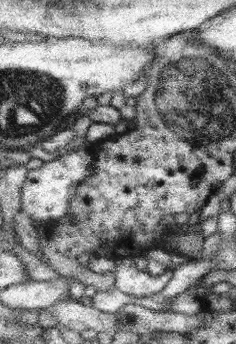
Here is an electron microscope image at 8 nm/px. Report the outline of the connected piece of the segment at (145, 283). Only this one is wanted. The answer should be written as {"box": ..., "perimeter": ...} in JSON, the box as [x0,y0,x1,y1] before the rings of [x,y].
{"box":[117,252,193,297],"perimeter":[[[172,252],[169,270],[164,275],[151,275],[148,271],[140,270],[136,265],[134,256],[117,260],[117,285],[122,292],[136,297],[150,297],[164,291],[171,279],[175,276],[176,270],[185,263],[193,262],[192,256]]]}

